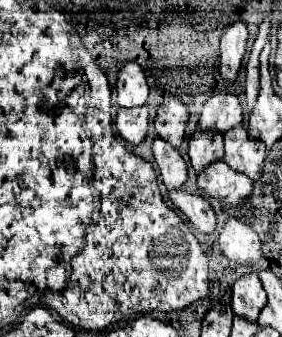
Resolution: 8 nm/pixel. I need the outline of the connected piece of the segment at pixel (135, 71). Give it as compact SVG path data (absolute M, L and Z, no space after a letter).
M137 61L123 63L117 75L117 105L119 107L139 107L147 103L149 85L145 77L145 69Z

